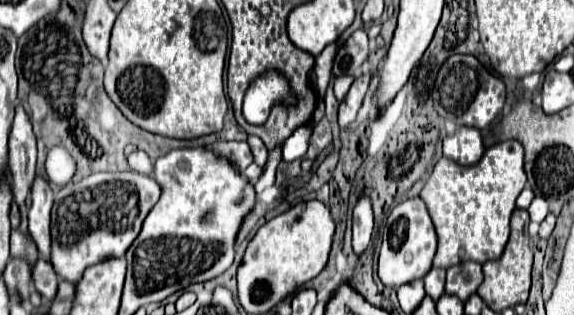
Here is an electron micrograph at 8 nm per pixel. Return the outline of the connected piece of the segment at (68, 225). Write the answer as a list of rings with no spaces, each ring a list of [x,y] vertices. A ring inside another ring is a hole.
[[[100,172],[82,178],[78,184],[64,186],[54,196],[52,206],[52,266],[58,276],[76,284],[84,270],[104,258],[124,256],[142,222],[158,202],[162,186],[152,176],[136,172]]]

